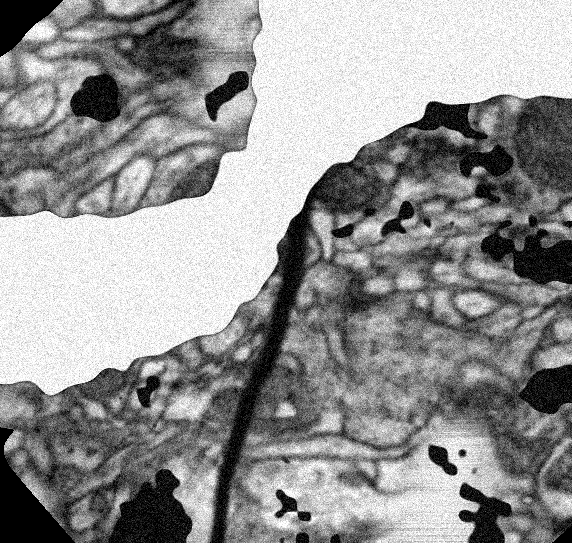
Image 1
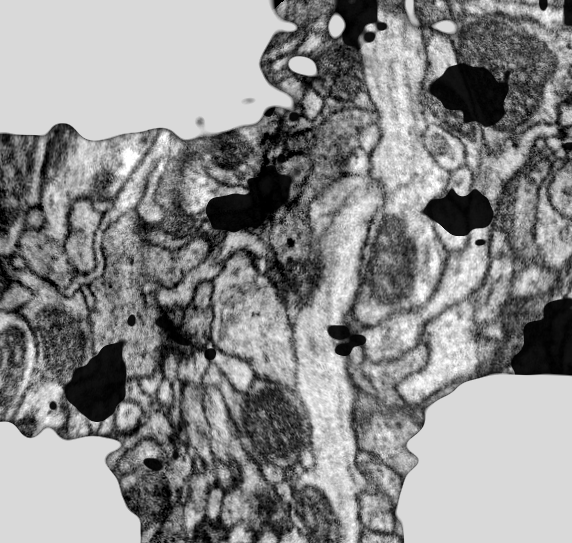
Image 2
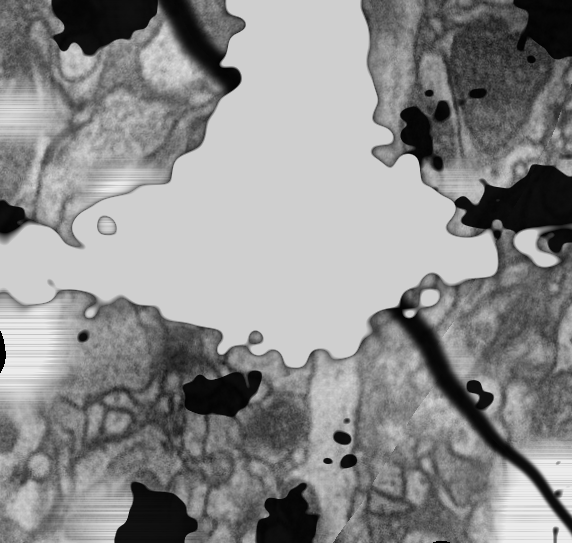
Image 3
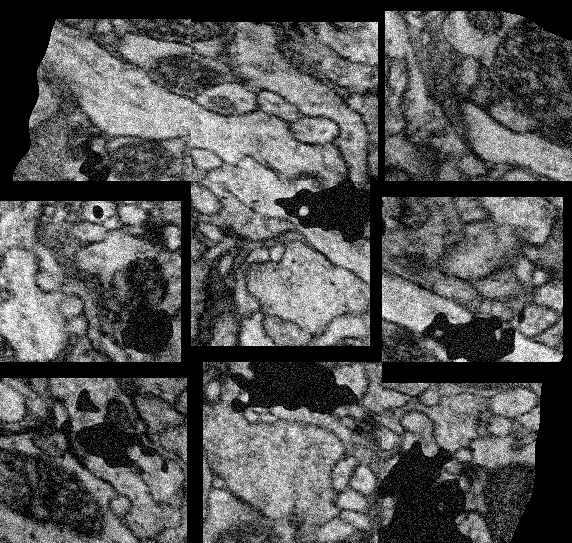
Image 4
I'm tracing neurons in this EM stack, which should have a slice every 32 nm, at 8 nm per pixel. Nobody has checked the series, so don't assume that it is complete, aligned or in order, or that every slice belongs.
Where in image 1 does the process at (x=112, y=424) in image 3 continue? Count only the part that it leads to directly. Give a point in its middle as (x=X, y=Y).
(x=477, y=301)

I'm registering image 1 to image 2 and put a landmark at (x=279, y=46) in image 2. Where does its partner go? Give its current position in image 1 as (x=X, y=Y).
(x=142, y=438)

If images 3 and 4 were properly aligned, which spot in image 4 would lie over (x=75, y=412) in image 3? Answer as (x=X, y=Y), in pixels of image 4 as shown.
(x=340, y=518)

